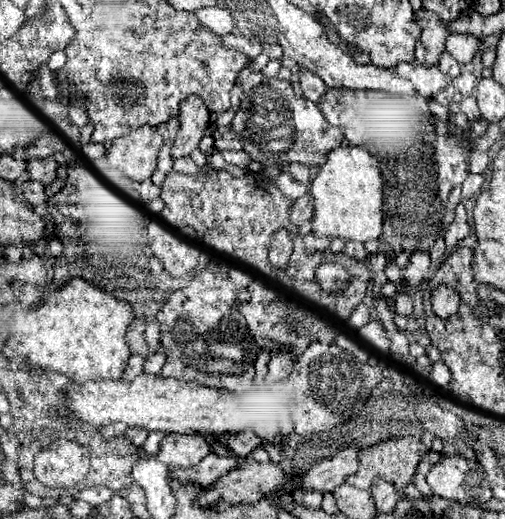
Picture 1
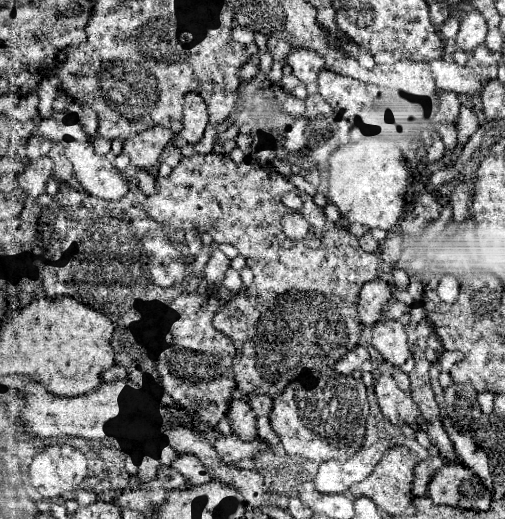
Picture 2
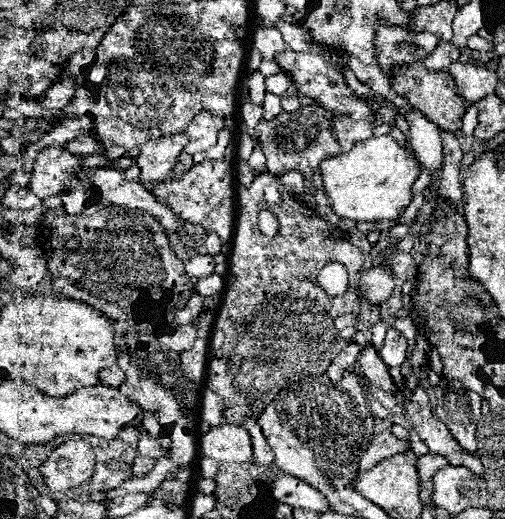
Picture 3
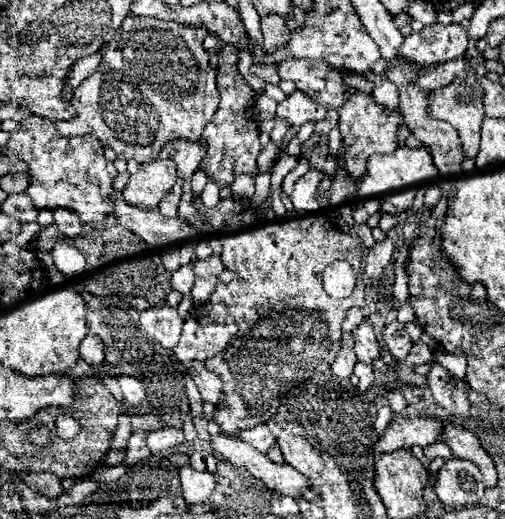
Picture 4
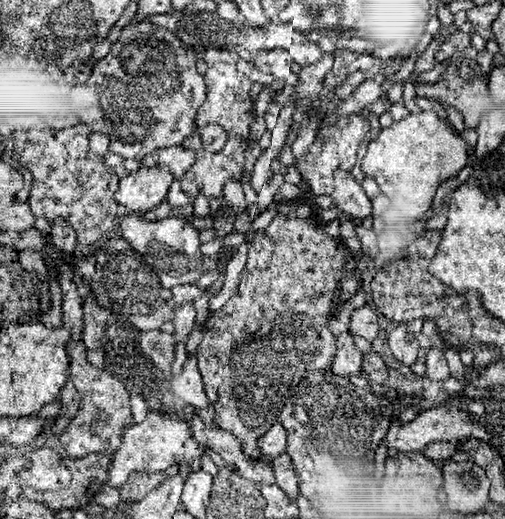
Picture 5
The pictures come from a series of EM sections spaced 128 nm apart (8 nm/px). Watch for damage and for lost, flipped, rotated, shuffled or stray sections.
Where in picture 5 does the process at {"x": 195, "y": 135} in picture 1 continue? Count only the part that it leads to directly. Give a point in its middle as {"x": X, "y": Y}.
{"x": 180, "y": 161}

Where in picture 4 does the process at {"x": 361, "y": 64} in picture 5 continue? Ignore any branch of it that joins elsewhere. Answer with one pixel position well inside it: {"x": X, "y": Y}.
{"x": 442, "y": 75}

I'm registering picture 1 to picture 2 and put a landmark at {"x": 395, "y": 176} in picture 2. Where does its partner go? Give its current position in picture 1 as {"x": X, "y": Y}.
{"x": 388, "y": 186}

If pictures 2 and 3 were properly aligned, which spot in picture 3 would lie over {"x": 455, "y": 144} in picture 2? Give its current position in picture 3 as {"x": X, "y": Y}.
{"x": 449, "y": 143}

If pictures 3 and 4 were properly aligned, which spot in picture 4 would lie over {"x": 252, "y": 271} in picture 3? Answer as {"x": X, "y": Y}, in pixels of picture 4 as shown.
{"x": 262, "y": 264}

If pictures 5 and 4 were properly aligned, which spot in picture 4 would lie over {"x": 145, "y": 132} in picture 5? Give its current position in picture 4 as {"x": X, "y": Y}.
{"x": 152, "y": 135}

